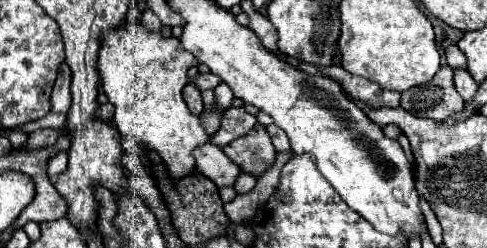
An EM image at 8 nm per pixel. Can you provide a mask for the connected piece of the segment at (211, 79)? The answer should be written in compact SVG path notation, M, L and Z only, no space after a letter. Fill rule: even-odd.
M208 72L208 74L202 74L202 78L200 76L196 76L194 80L190 80L198 90L212 90L212 88L216 88L216 84L220 84L220 78L216 76L216 74L212 74L212 72Z

